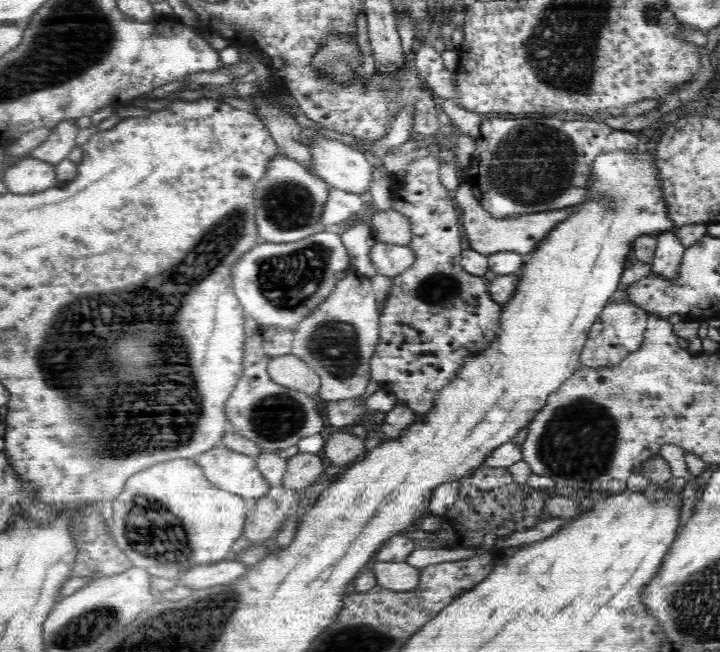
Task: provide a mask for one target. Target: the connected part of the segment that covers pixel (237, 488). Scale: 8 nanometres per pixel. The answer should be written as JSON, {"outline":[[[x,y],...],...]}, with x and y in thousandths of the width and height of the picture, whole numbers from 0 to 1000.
{"outline":[[[300,684],[278,696],[275,712],[303,752],[311,752],[342,768],[364,764],[375,752],[375,741],[358,721],[357,706],[311,684]]]}

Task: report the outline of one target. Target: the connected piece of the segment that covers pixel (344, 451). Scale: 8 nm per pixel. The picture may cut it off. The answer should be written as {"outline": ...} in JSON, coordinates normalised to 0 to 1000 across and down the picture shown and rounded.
{"outline":[[[483,663],[461,666],[450,683],[450,699],[465,715],[481,715],[506,693],[507,675]]]}

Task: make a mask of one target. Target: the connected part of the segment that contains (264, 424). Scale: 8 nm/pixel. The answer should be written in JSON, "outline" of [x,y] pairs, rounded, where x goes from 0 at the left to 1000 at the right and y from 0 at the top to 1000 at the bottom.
{"outline":[[[363,500],[354,514],[342,517],[339,528],[339,571],[314,613],[315,656],[319,663],[349,675],[361,689],[385,692],[408,684],[418,672],[436,669],[451,660],[439,613],[421,601],[401,597],[375,580],[374,557],[385,548],[406,543],[408,506],[392,502]]]}

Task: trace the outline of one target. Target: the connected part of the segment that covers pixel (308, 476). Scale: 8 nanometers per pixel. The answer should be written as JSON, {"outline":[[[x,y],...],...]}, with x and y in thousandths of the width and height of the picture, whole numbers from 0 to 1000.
{"outline":[[[415,692],[399,706],[399,719],[390,742],[400,752],[414,753],[439,739],[450,718],[440,695]]]}

